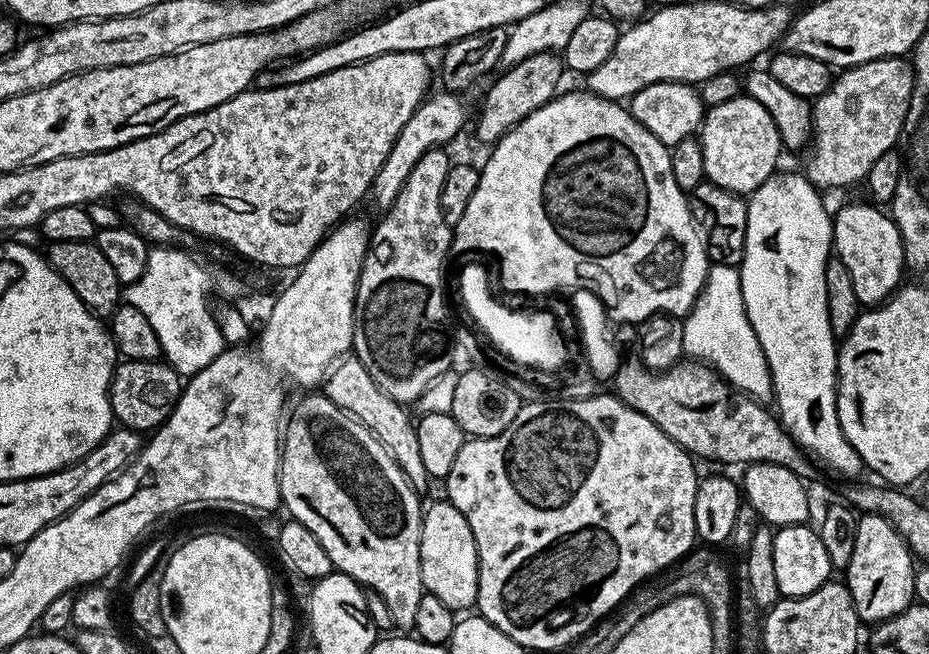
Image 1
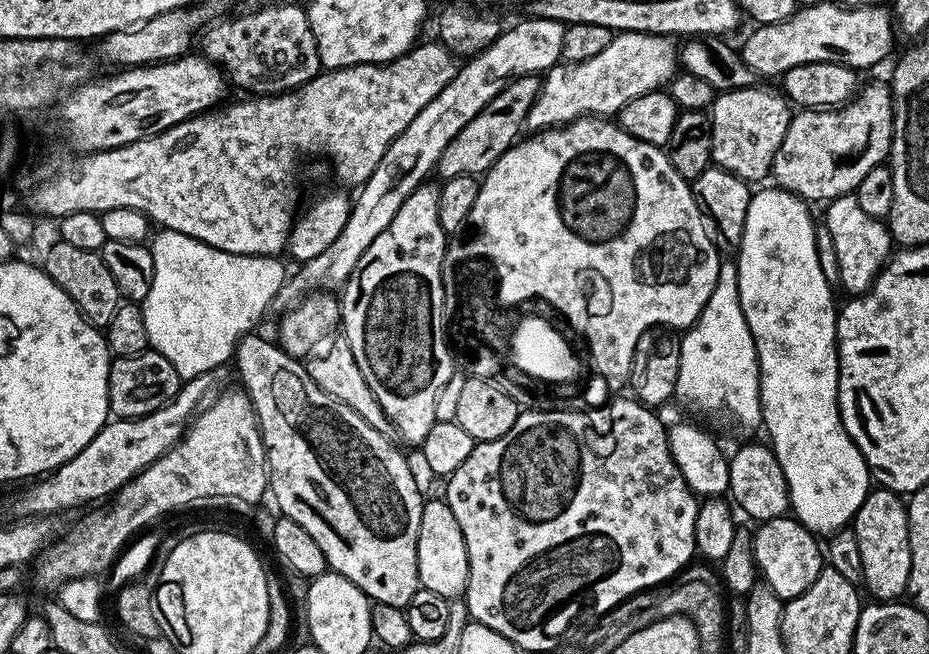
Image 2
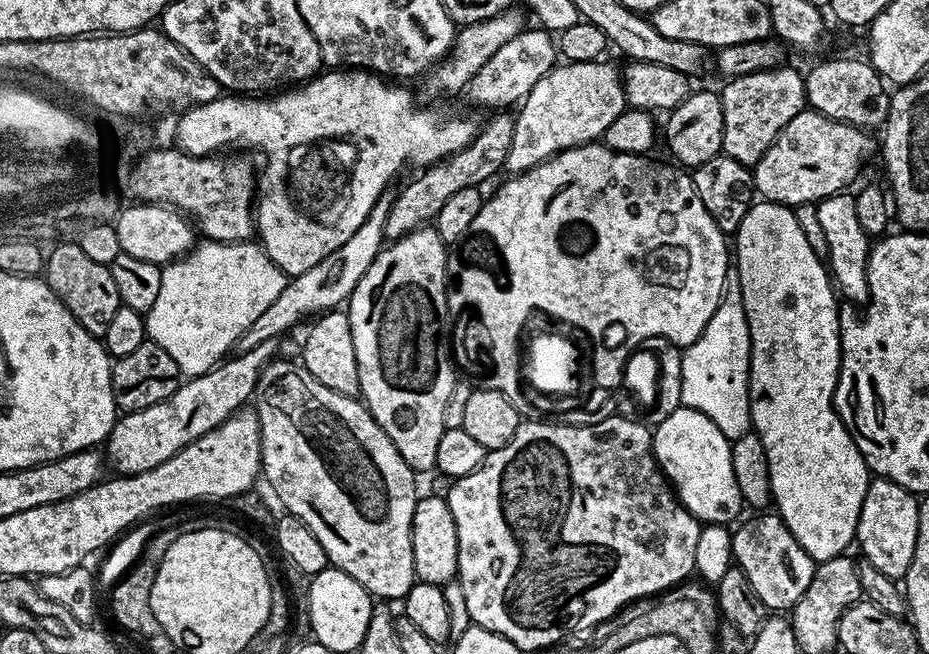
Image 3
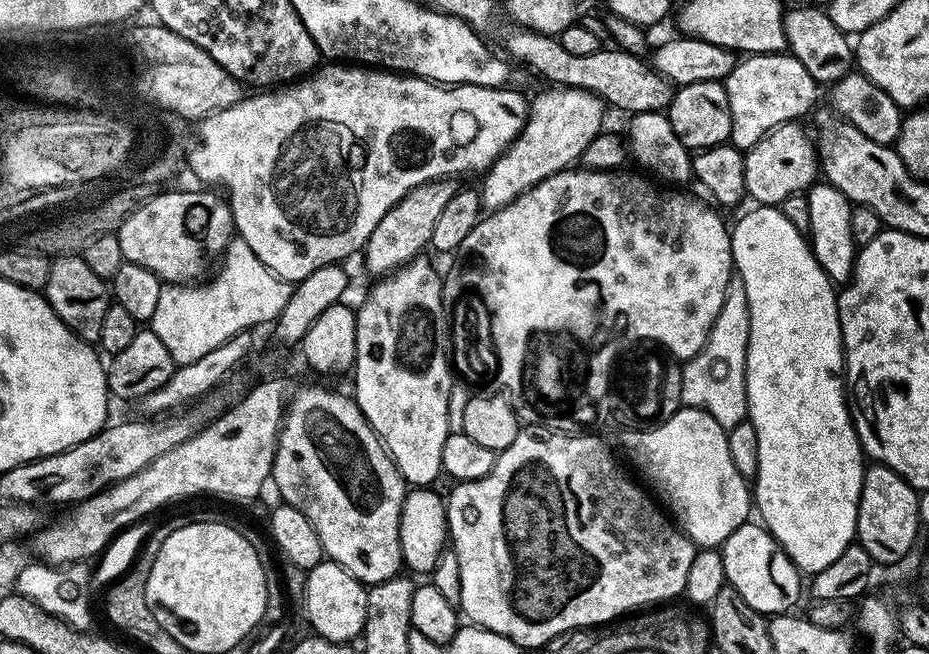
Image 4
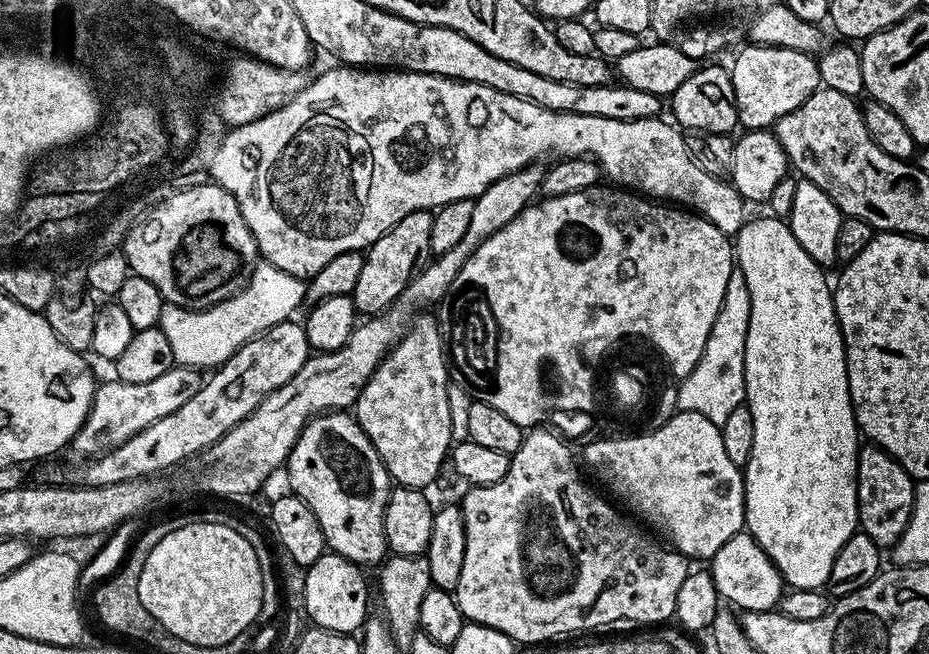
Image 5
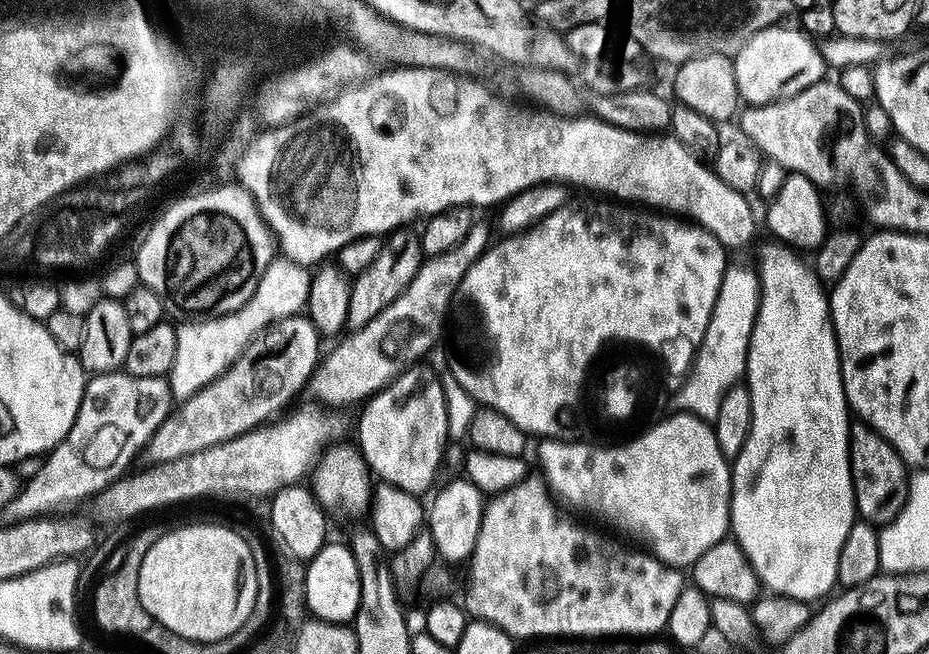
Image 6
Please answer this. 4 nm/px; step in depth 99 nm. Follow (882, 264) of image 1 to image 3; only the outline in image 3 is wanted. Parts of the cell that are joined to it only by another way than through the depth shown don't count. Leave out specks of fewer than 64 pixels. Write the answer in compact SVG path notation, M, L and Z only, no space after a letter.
M848 194L828 196L825 200L816 204L816 209L818 210L818 219L820 219L822 230L826 233L826 246L828 247L826 264L830 269L831 279L834 281L839 295L843 299L845 296L848 299L845 301L856 306L867 304L870 237L858 223L858 213L854 210L852 196Z

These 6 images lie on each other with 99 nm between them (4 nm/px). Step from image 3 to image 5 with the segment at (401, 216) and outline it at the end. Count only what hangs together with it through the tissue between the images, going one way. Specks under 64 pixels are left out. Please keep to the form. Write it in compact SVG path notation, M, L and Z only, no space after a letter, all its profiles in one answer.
M431 211L406 214L402 222L386 230L386 234L382 234L382 238L375 240L363 253L362 274L358 274L358 283L355 284L351 294L353 302L356 303L357 313L383 314L408 289L412 277L429 259L431 225Z

